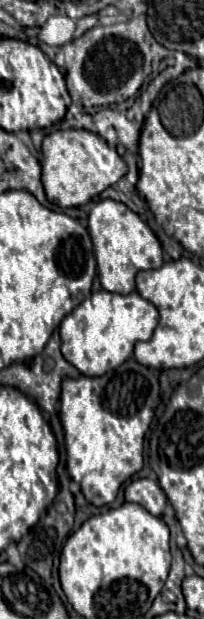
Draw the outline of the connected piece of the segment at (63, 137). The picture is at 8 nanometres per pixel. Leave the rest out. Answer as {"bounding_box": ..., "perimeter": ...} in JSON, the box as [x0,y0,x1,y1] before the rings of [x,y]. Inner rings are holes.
{"bounding_box":[42,129,126,207],"perimeter":[[[86,129],[54,131],[42,141],[42,185],[50,203],[80,207],[100,195],[106,187],[118,183],[126,175],[126,163],[108,147],[108,143]]]}

